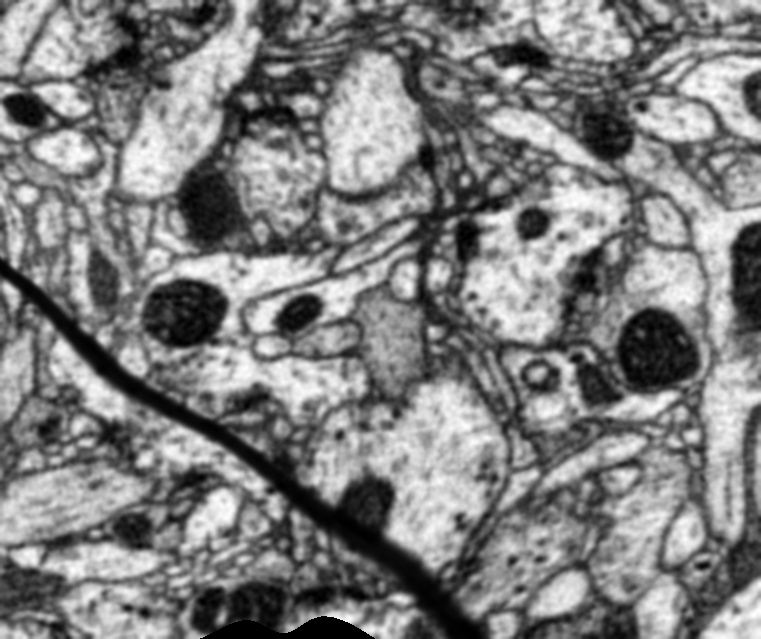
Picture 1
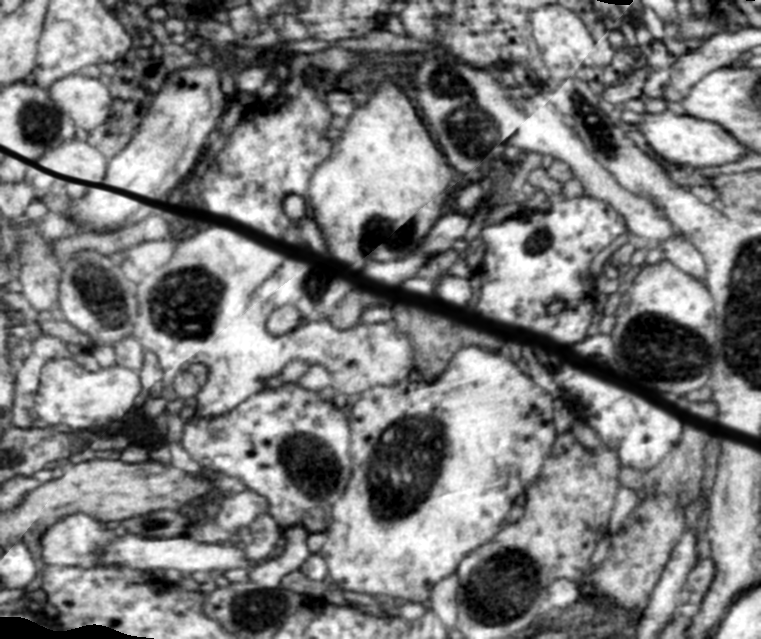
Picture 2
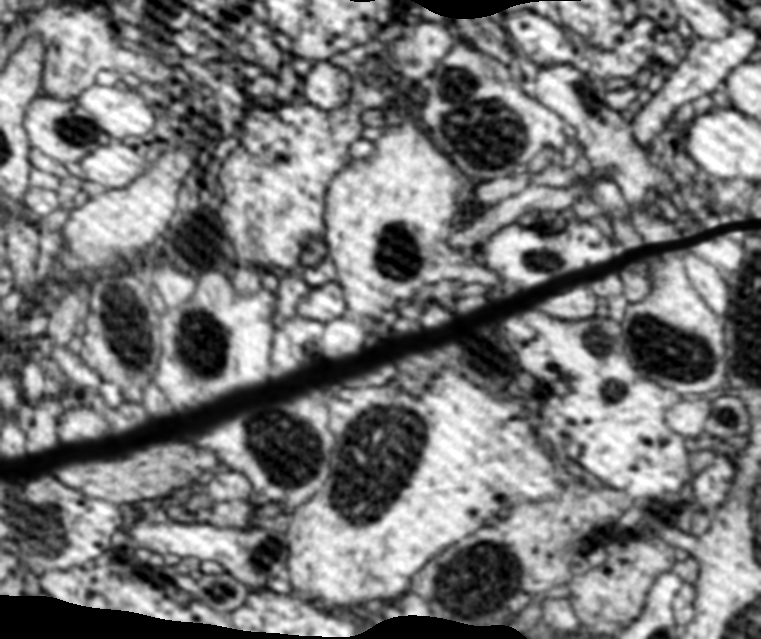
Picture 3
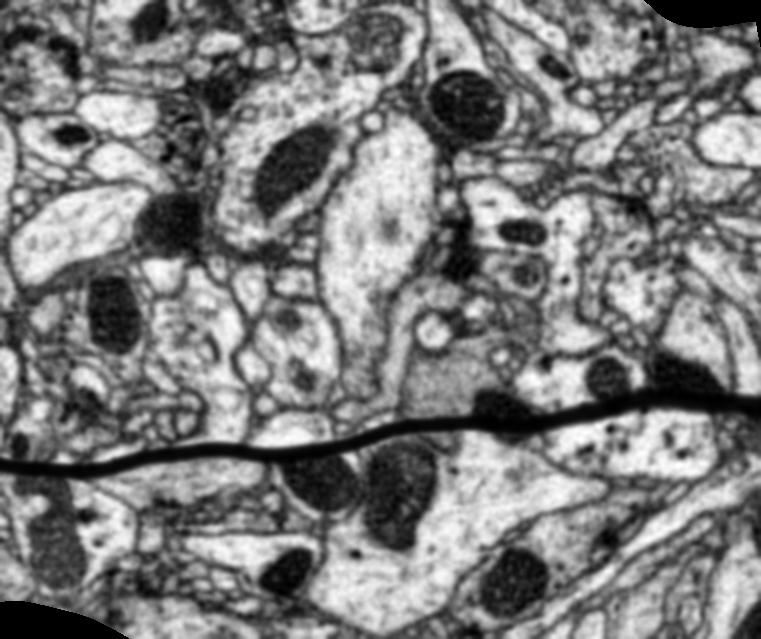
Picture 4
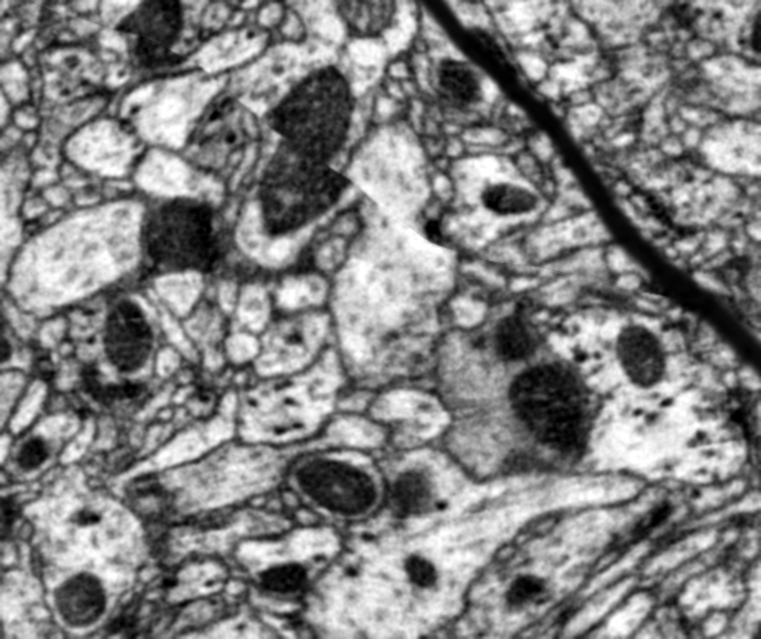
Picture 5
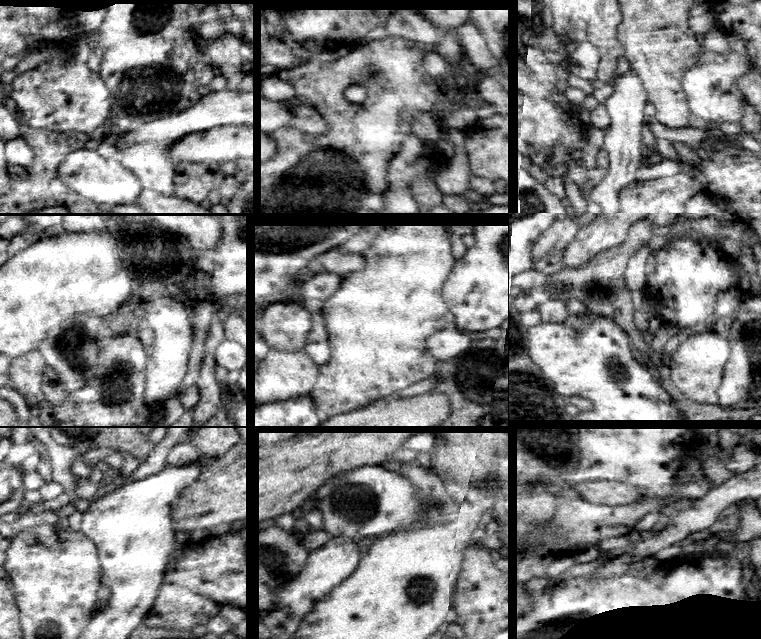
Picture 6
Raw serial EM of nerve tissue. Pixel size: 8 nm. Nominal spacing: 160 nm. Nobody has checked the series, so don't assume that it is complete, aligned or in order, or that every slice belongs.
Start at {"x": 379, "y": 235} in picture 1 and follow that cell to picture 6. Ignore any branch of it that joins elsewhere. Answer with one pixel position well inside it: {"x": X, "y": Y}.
{"x": 285, "y": 322}

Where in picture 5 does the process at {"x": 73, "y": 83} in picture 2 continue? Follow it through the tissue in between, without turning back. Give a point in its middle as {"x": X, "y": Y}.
{"x": 167, "y": 111}

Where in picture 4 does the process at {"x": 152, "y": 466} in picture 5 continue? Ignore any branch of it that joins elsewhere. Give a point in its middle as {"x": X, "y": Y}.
{"x": 203, "y": 308}

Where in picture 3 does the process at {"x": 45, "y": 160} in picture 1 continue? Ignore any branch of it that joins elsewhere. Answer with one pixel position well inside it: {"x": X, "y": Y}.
{"x": 114, "y": 167}

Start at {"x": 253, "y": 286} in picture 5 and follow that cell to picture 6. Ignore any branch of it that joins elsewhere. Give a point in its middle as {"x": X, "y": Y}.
{"x": 238, "y": 329}

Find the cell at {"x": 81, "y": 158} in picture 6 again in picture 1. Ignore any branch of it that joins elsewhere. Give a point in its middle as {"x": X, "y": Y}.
{"x": 4, "y": 107}

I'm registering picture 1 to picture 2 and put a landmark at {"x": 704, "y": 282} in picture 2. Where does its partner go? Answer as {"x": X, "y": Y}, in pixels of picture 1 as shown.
{"x": 702, "y": 279}

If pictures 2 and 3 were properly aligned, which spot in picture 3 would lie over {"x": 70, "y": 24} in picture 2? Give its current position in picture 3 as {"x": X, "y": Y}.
{"x": 85, "y": 34}

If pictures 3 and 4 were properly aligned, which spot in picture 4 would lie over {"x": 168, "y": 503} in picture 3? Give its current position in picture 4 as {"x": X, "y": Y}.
{"x": 180, "y": 511}

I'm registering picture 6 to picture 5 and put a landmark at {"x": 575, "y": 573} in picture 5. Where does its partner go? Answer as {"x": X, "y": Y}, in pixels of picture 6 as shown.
{"x": 557, "y": 557}

